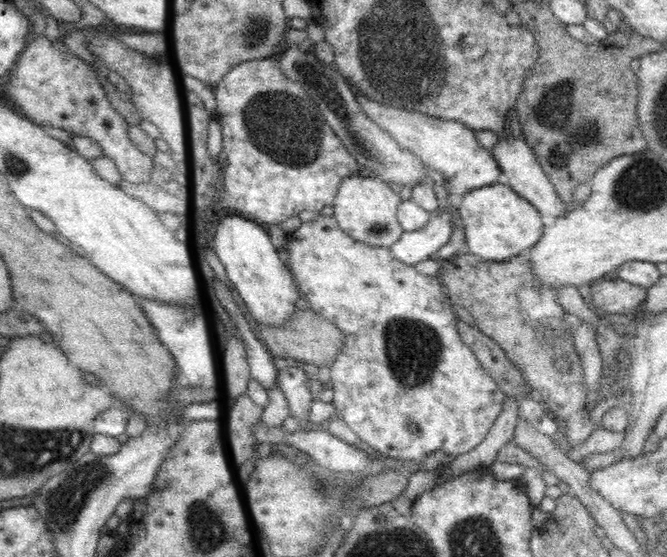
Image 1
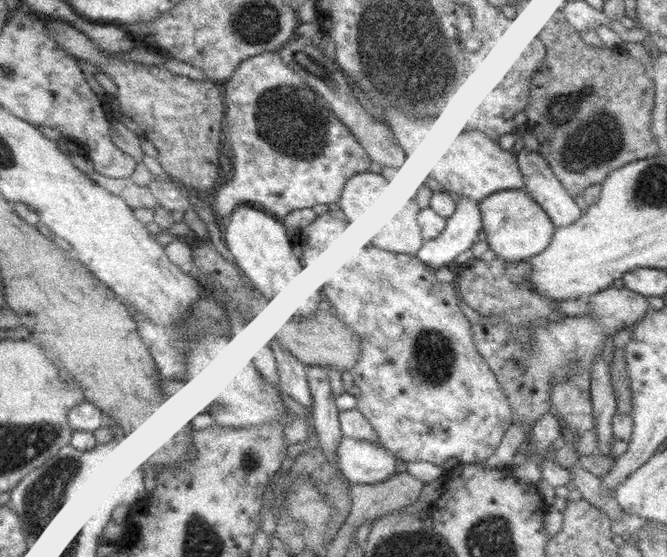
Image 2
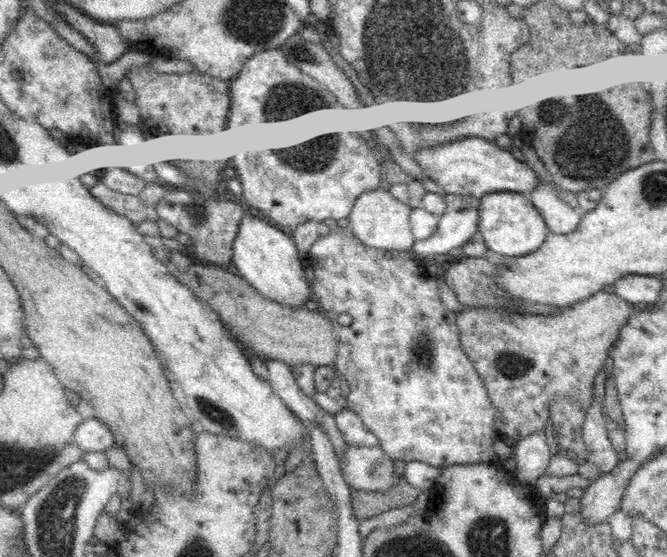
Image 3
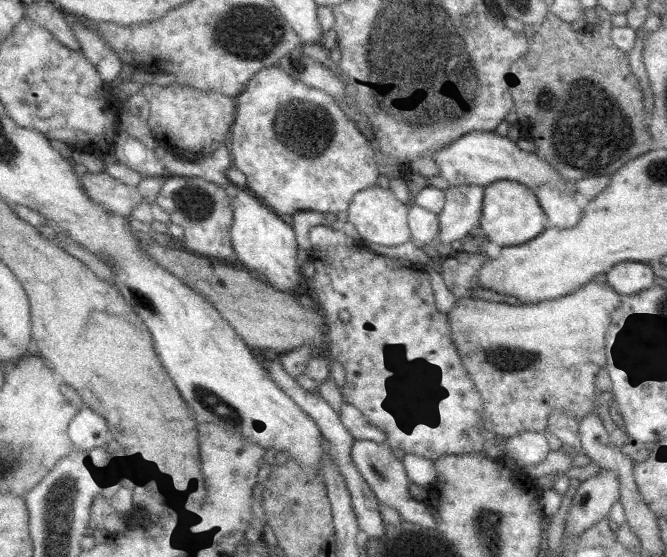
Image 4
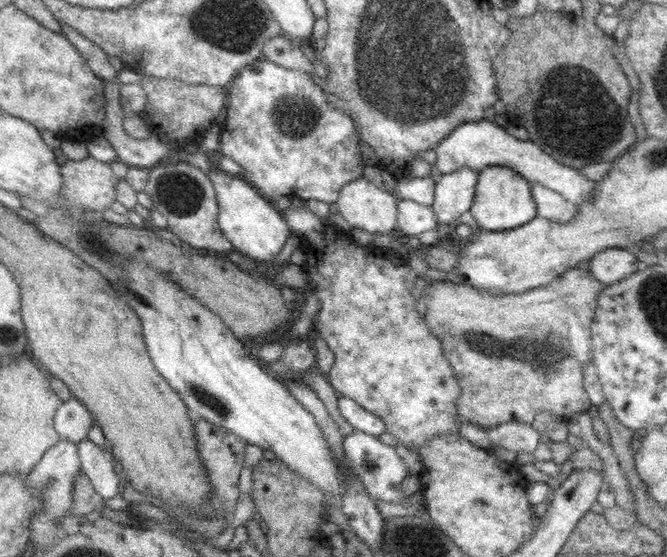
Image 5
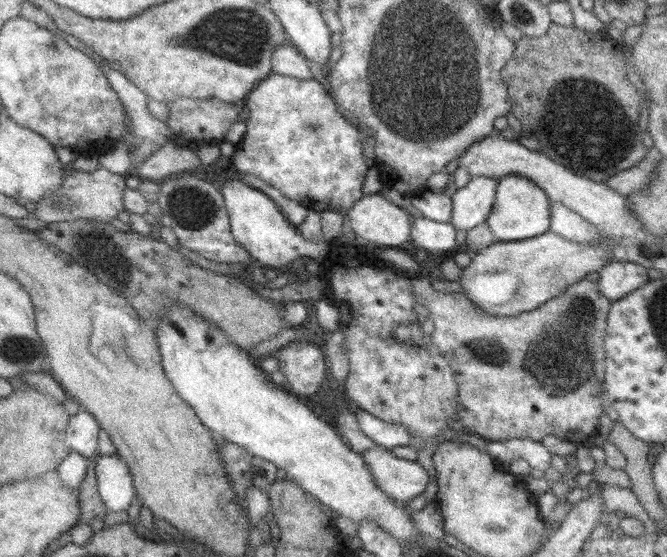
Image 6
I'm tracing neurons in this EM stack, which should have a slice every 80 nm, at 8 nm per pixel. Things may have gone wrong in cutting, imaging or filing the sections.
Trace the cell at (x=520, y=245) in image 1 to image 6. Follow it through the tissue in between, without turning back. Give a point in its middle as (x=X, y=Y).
(x=521, y=211)

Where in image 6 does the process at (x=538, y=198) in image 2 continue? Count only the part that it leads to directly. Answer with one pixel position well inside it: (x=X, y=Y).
(x=565, y=223)

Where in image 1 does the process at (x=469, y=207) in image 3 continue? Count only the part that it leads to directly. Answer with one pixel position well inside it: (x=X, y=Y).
(x=414, y=248)

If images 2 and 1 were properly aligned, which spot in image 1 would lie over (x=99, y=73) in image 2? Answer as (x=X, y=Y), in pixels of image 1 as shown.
(x=124, y=81)

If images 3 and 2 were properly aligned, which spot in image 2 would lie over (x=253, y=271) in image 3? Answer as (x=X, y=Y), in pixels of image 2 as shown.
(x=244, y=255)

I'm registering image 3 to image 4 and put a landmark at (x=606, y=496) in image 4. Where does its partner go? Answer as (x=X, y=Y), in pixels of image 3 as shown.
(x=608, y=506)

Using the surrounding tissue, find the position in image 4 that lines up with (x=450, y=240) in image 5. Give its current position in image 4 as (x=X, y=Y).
(x=462, y=252)

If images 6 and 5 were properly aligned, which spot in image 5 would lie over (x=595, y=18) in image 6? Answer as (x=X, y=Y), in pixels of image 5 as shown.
(x=582, y=6)

